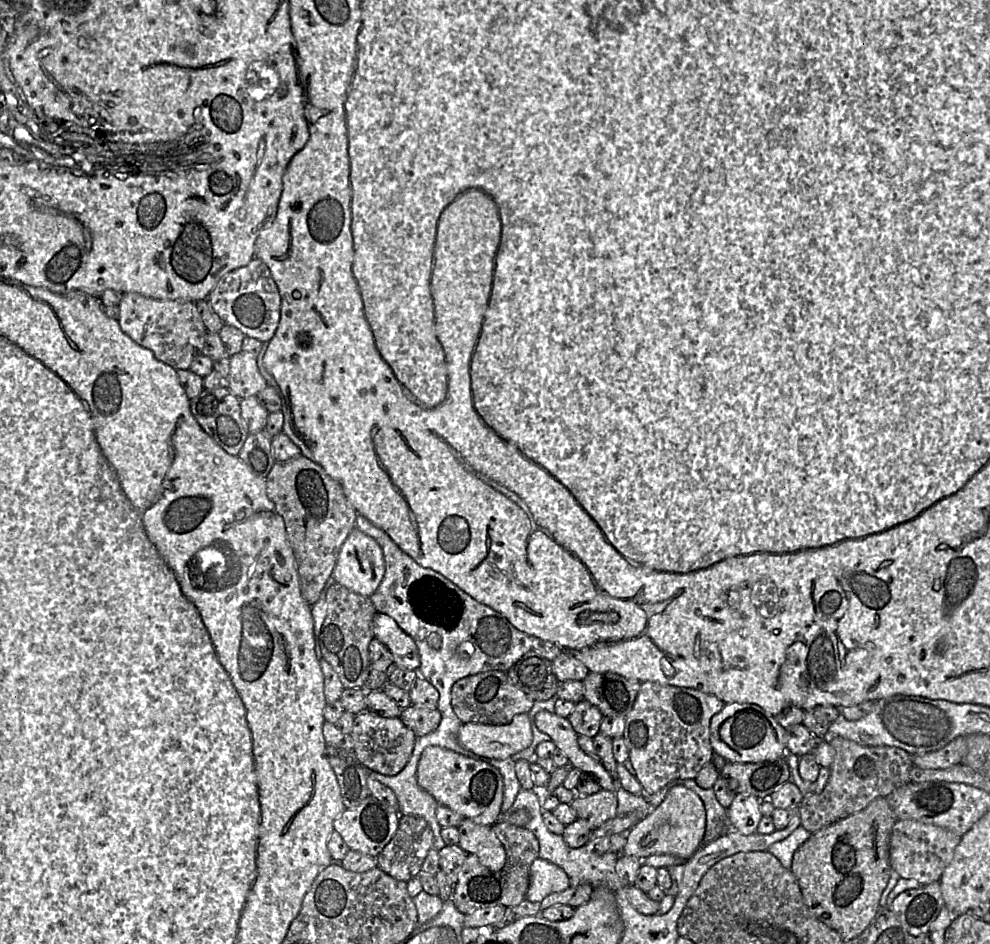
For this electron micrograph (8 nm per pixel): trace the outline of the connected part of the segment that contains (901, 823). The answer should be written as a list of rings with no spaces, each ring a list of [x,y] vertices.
[[[899,819],[893,825],[889,841],[891,868],[900,878],[916,880],[921,885],[939,881],[953,859],[960,838],[961,836],[936,825]]]

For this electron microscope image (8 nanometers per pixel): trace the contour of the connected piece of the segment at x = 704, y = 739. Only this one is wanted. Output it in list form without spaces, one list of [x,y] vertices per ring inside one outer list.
[[[641,682],[632,709],[625,716],[622,738],[628,749],[635,776],[646,796],[658,792],[676,779],[695,779],[701,768],[712,760],[713,748],[710,744],[710,721],[724,706],[724,702],[713,694],[689,687]]]

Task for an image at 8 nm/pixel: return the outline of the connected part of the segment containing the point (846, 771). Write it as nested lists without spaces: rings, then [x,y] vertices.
[[[843,737],[827,739],[835,750],[829,780],[821,793],[804,796],[799,805],[801,825],[810,833],[821,830],[863,809],[877,798],[886,797],[910,782],[912,756],[897,747],[861,746]]]

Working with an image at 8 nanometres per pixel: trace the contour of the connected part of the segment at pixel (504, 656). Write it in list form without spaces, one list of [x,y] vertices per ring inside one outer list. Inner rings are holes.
[[[360,514],[356,515],[355,528],[376,540],[383,551],[385,561],[384,577],[369,597],[377,612],[393,618],[398,626],[416,643],[420,656],[418,675],[429,681],[439,692],[437,709],[441,713],[441,722],[433,732],[417,737],[412,756],[401,772],[394,776],[387,776],[371,771],[369,775],[380,783],[388,786],[396,795],[399,803],[400,815],[417,815],[424,818],[433,832],[433,848],[437,851],[446,846],[441,837],[441,825],[436,818],[438,802],[421,788],[417,782],[417,766],[422,752],[428,746],[440,746],[474,760],[482,761],[497,768],[503,778],[503,800],[501,813],[507,812],[512,806],[521,789],[515,773],[515,763],[520,759],[531,761],[535,757],[535,749],[540,742],[551,741],[551,738],[541,732],[535,724],[535,715],[541,710],[554,712],[554,705],[558,699],[555,694],[545,701],[535,700],[528,712],[532,730],[531,744],[506,759],[491,759],[477,755],[464,748],[458,741],[458,731],[463,724],[454,713],[451,706],[451,688],[459,679],[489,670],[507,670],[532,649],[531,635],[515,628],[503,615],[491,607],[476,601],[451,580],[431,568],[420,566],[408,554],[393,542],[382,529],[372,524]],[[451,604],[457,616],[455,619],[439,618],[441,605]]]

